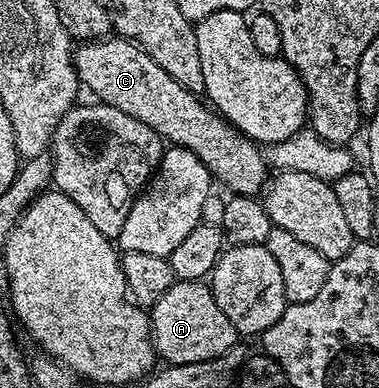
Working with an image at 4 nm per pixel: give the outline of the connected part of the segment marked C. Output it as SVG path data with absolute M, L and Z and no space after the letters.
M102 38L85 42L73 52L73 64L77 68L77 79L94 92L96 99L102 104L115 106L115 110L123 110L123 114L131 114L131 118L139 118L143 126L151 126L162 141L170 145L186 148L195 154L207 166L210 177L230 188L229 192L238 196L256 197L266 187L267 156L264 151L249 137L233 127L216 108L210 106L198 93L187 90L155 58L151 58L137 44L124 38Z

